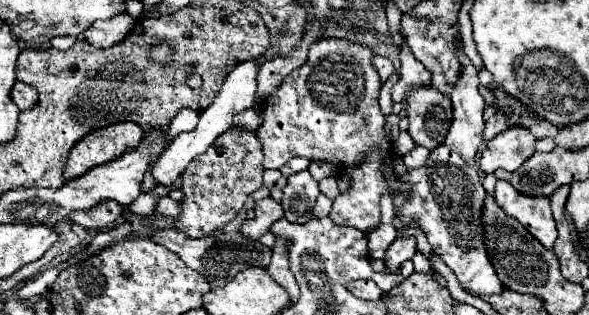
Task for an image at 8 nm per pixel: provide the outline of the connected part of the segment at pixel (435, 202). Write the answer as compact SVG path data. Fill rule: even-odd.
M461 42L457 44L457 56L463 70L461 80L451 92L453 122L449 134L429 154L427 162L421 168L397 174L397 180L405 180L411 186L409 200L401 204L401 220L405 220L405 226L417 222L419 228L429 234L429 244L433 252L455 272L461 286L465 286L471 294L499 294L503 290L503 284L495 274L483 242L485 232L481 228L481 208L485 202L485 190L481 186L481 178L475 166L475 156L483 142L485 100L479 92L477 70L463 54Z

